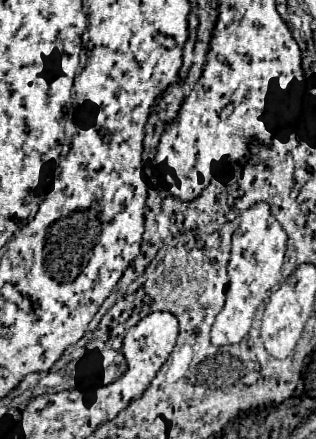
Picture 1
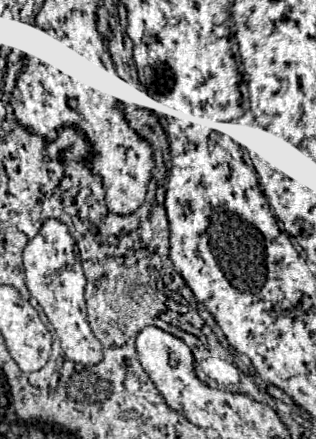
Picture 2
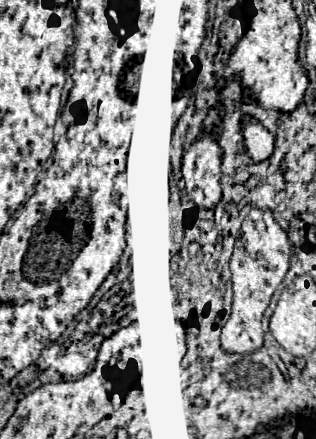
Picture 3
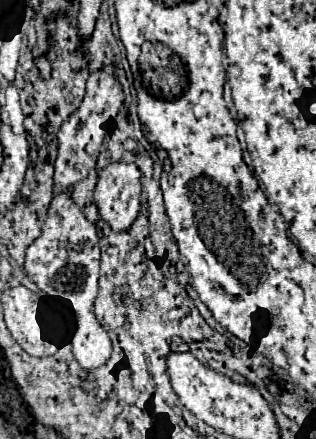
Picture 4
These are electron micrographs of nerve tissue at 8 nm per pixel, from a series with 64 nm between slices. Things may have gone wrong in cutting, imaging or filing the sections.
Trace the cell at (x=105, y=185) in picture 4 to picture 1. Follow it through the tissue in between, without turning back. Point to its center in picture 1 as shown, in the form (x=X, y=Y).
(x=252, y=82)

